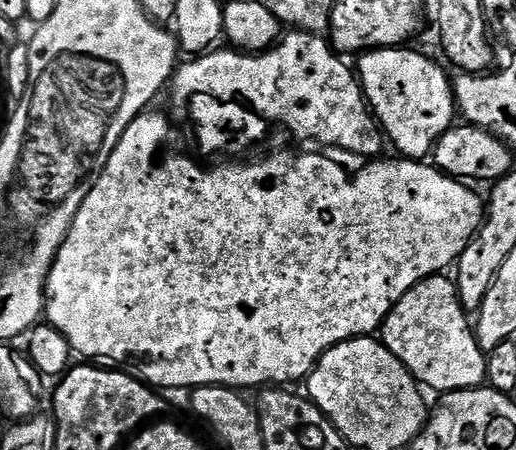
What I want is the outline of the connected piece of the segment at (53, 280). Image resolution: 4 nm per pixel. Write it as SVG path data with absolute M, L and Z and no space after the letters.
M147 110L141 116L128 126L128 130L124 130L124 134L120 138L120 142L116 142L116 150L112 150L112 154L108 158L108 162L104 166L104 170L98 175L97 182L92 186L92 190L88 194L88 198L84 198L84 202L80 206L80 210L76 210L76 218L72 222L72 226L68 230L68 234L64 238L64 242L60 246L60 250L54 259L54 265L50 267L50 272L46 275L46 293L44 295L44 320L45 323L51 324L56 330L60 330L60 334L64 334L64 338L70 343L71 349L75 353L78 352L82 358L94 358L90 356L103 356L103 361L114 362L110 360L131 360L138 369L137 375L145 380L147 384L155 389L164 387L188 387L196 389L198 387L208 387L210 385L225 385L227 388L235 390L245 390L244 388L258 388L263 386L294 386L297 382L305 381L310 372L318 364L318 359L326 353L329 348L336 346L345 340L354 340L358 336L368 336L377 333L381 329L382 324L386 320L386 316L394 306L400 302L404 294L421 280L428 279L430 276L436 276L445 273L446 267L457 265L459 256L464 254L464 250L470 245L471 240L478 234L479 228L482 227L484 219L484 200L473 192L473 187L467 186L463 181L446 175L445 172L435 168L433 163L419 162L416 160L408 160L405 158L394 160L386 160L387 158L378 158L373 162L366 162L362 169L350 177L340 165L334 160L329 160L326 156L317 156L314 152L302 152L297 156L294 152L274 152L271 156L266 156L263 160L254 160L251 164L238 164L242 162L218 162L215 168L201 168L194 160L189 160L186 156L170 156L167 160L162 160L157 164L154 159L162 152L162 147L170 140L170 124L171 121L161 116L155 110Z

